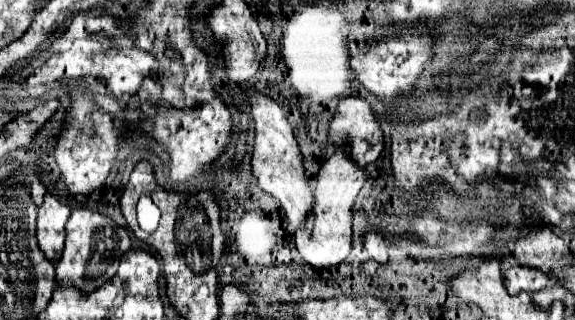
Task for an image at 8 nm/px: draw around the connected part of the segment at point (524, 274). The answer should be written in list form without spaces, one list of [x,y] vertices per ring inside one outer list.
[[[513,265],[503,273],[503,281],[505,281],[505,289],[511,295],[517,295],[521,291],[525,291],[525,293],[541,291],[541,289],[545,289],[545,287],[549,287],[553,283],[553,277],[541,273],[539,269]]]

